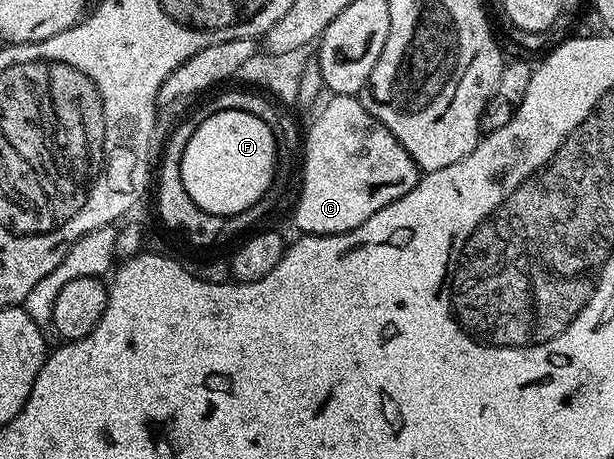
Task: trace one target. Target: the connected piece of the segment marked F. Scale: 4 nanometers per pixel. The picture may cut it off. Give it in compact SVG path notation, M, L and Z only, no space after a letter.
M222 110L206 117L185 144L181 180L197 208L216 216L236 216L270 191L276 167L275 132L248 110Z

